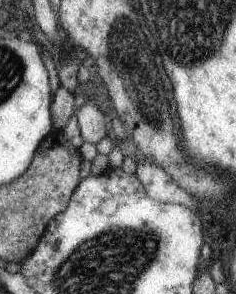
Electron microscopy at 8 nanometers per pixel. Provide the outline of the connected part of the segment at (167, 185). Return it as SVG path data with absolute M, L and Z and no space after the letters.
M147 161L141 165L137 165L134 175L142 182L146 193L154 199L162 203L180 204L190 208L195 207L196 200L175 184L174 179L170 177L160 166L155 166L153 162Z

